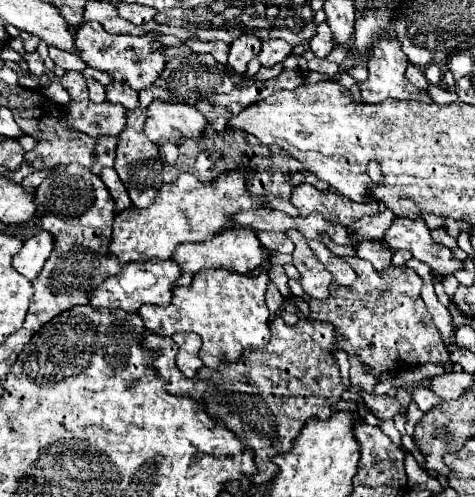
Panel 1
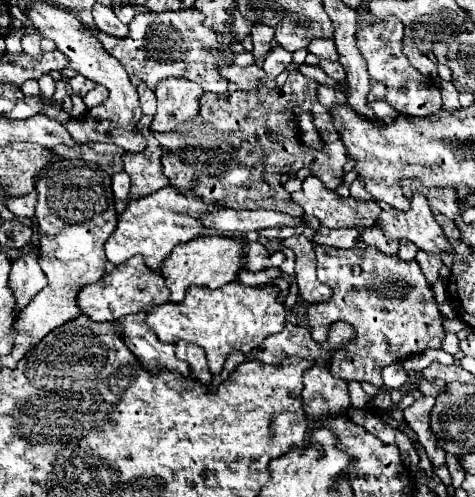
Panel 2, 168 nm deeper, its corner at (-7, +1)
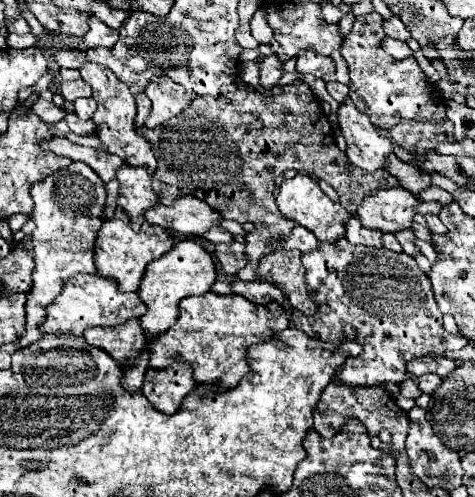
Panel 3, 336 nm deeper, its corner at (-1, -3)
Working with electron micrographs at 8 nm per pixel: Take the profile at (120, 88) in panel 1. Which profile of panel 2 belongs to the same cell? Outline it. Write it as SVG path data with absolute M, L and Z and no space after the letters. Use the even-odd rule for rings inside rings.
M144 84L138 86L138 96L140 96L140 106L144 114L156 114L156 96L150 88L146 88Z

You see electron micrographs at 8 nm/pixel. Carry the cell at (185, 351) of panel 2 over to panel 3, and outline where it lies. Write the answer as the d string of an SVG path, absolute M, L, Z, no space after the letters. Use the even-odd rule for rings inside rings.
M174 362L170 368L154 370L150 368L144 378L142 394L150 404L164 414L178 412L182 400L194 390L196 382L192 378L192 368L186 362Z

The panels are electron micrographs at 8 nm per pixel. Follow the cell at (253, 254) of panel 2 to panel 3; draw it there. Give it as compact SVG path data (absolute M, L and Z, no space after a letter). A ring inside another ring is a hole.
M230 242L230 244L214 244L214 256L220 262L222 270L228 276L236 276L240 268L246 266L246 254L244 244Z

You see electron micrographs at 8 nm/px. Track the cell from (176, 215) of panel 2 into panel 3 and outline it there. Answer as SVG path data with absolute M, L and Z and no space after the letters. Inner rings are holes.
M116 208L114 216L110 220L104 220L100 230L96 232L96 244L94 244L94 264L96 274L102 278L110 278L118 284L120 292L136 292L140 286L140 280L144 276L144 268L148 262L160 258L174 246L172 236L154 224L144 222L140 232L134 234L130 228L130 220L122 208Z

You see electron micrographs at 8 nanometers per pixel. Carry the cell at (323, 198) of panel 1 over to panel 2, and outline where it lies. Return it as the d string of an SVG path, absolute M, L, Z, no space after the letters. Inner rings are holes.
M316 176L304 178L302 190L294 192L292 200L300 204L308 216L316 216L326 228L374 226L380 216L376 200L342 198L338 192L328 190Z

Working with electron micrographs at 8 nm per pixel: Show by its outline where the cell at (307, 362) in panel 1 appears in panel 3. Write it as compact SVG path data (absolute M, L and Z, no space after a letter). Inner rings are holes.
M132 318L114 328L86 328L82 336L90 346L114 354L114 360L120 364L132 362L147 344L138 318Z

